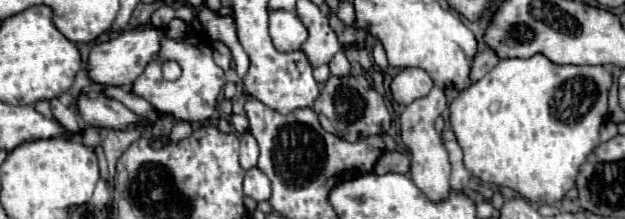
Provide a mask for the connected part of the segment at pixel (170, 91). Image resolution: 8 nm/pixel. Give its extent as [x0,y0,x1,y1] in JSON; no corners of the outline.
[134,33,226,121]

